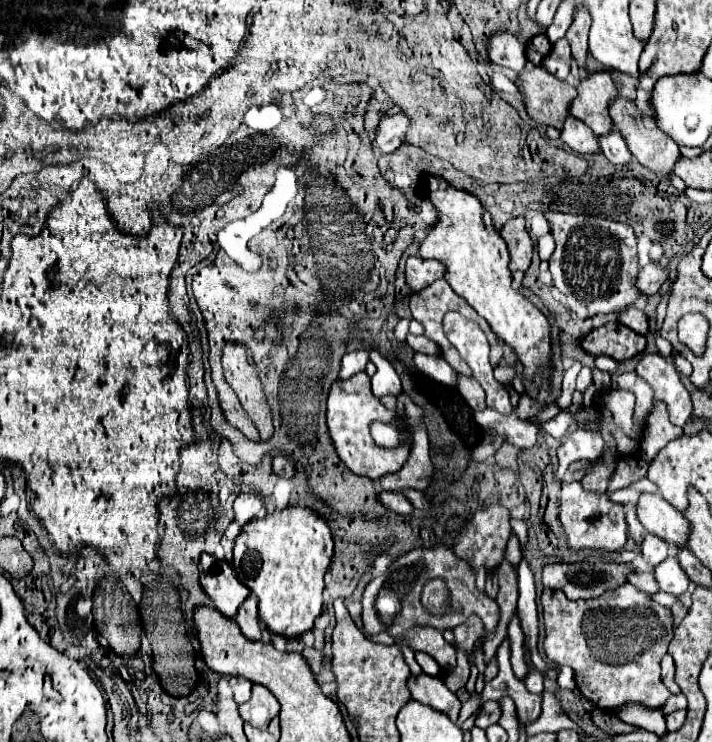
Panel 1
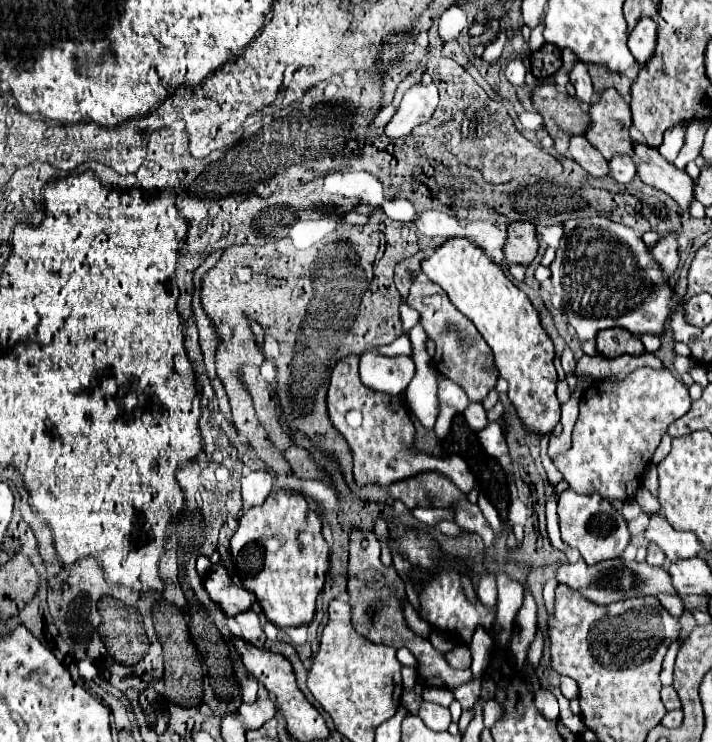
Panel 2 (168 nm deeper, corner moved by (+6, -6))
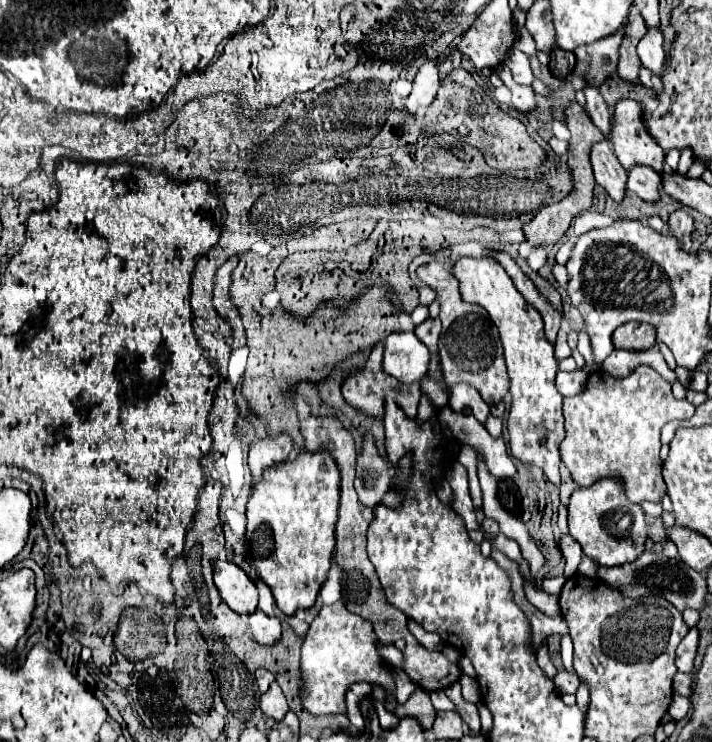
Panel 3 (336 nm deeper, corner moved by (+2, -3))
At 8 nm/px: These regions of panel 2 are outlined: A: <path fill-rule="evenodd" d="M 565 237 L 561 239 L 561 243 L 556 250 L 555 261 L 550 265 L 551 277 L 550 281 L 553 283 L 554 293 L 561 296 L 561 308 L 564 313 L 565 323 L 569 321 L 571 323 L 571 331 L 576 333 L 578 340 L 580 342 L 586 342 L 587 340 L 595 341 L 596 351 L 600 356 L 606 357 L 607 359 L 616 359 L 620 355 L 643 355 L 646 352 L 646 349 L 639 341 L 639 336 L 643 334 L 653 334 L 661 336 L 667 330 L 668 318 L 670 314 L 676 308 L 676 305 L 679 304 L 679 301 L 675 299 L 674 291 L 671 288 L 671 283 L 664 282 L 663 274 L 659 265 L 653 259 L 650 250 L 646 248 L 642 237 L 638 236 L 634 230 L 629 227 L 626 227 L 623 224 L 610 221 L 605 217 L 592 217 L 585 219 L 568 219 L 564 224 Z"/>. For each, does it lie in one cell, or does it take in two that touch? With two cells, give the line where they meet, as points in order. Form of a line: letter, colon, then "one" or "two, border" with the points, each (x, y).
A: two, border (638, 336), (621, 326), (613, 326), (602, 328), (596, 334), (594, 340)

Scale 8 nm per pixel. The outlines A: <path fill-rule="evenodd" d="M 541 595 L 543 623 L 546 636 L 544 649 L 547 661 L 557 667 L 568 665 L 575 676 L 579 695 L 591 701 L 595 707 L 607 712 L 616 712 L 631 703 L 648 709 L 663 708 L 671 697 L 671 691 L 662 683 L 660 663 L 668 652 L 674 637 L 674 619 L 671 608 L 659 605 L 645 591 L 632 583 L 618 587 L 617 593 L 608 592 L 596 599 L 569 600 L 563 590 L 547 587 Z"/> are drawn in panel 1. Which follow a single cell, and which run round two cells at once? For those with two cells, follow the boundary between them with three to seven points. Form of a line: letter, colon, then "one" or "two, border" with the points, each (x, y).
A: one

